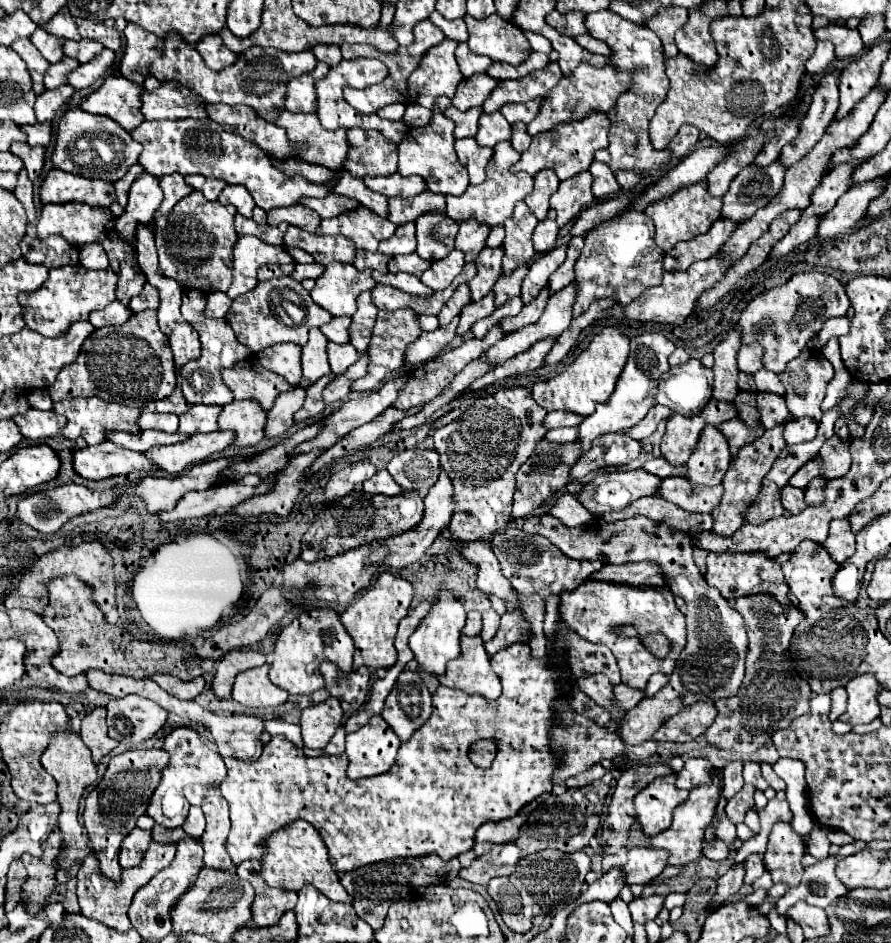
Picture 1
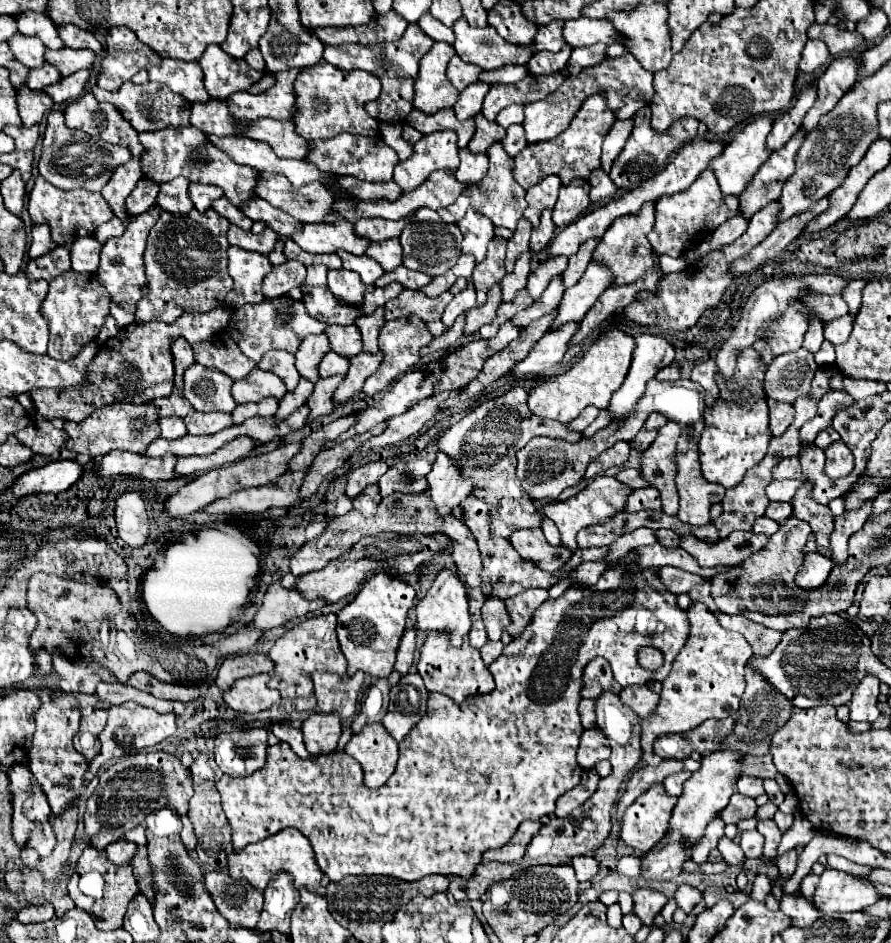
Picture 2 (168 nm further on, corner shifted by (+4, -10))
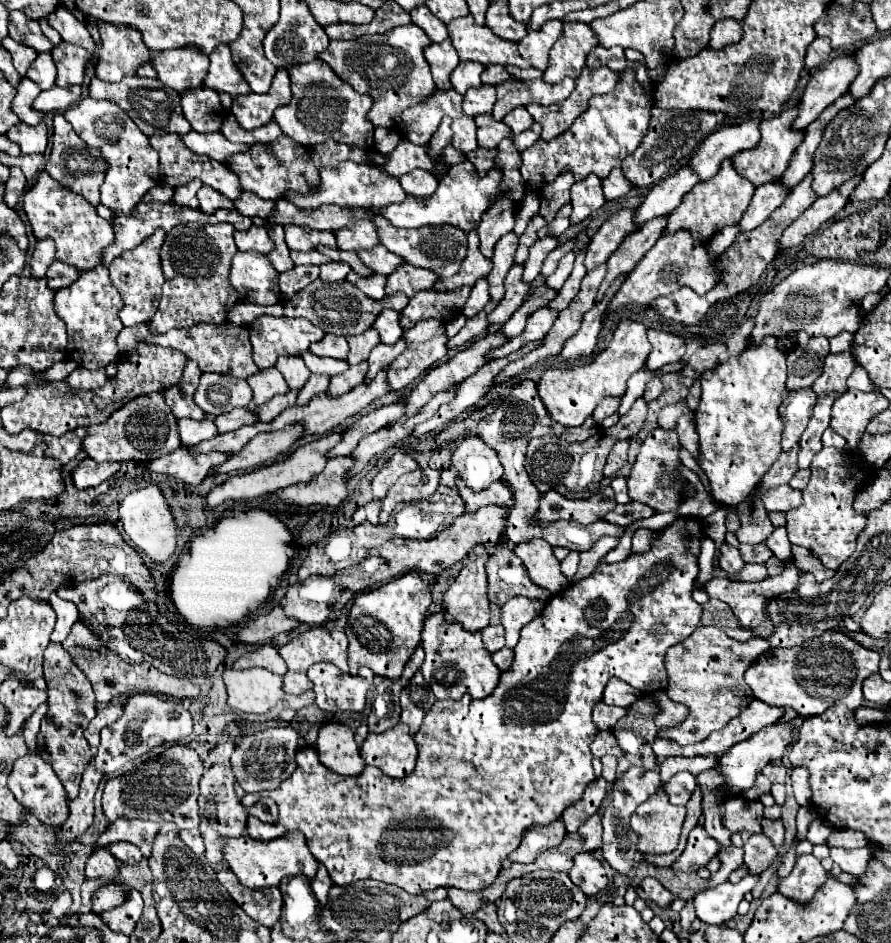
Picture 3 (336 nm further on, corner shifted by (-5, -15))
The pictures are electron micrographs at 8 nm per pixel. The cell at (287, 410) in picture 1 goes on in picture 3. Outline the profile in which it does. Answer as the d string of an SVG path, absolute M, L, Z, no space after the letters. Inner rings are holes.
M312 374L312 376L308 378L308 382L306 382L306 384L300 388L300 392L298 392L298 404L304 406L304 404L310 402L312 396L316 396L316 394L320 394L320 392L326 392L326 390L328 390L328 382L330 382L328 376L316 376L316 374Z

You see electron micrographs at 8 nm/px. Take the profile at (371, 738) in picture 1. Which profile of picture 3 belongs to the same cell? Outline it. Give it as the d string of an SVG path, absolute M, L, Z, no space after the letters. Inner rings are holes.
M404 722L394 728L374 734L370 732L362 744L362 758L366 764L380 768L390 778L408 776L416 766L416 744Z

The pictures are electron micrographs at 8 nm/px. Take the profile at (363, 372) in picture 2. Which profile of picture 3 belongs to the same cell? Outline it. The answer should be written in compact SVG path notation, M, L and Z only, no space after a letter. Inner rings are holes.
M400 338L394 346L388 346L388 344L378 344L372 352L370 352L370 356L368 356L368 364L370 364L370 370L368 370L368 376L366 376L366 380L370 380L370 378L374 378L380 370L384 370L396 356L400 356L402 352L404 352L404 340Z

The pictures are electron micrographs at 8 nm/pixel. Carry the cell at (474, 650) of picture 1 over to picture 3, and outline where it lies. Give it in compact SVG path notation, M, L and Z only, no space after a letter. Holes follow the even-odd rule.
M438 610L424 620L422 650L426 658L420 670L438 700L460 700L464 694L470 694L474 698L486 698L488 694L492 694L500 680L500 670L492 662L492 656L486 650L480 632L470 632L458 622L446 622L444 610Z

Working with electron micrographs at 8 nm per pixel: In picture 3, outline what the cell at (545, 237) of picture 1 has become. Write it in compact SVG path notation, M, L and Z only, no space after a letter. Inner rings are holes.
M566 204L564 208L560 208L560 212L556 214L556 218L554 218L548 226L544 226L544 228L538 232L538 236L540 236L540 238L560 236L560 234L570 226L570 210L572 210L570 204Z

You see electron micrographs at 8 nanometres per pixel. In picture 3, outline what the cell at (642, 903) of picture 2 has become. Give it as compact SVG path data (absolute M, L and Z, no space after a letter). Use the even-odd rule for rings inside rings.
M648 876L648 878L642 880L640 886L642 886L642 890L644 890L658 906L662 906L662 908L668 906L668 904L672 902L672 898L674 898L674 896L656 880L656 878L650 878L650 876Z

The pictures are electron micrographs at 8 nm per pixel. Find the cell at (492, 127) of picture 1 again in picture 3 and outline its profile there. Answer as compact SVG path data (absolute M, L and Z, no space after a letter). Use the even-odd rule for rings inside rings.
M482 114L482 116L474 116L476 122L476 138L478 138L478 146L482 148L496 148L506 136L512 136L510 128L506 128L506 124L494 120L490 114Z

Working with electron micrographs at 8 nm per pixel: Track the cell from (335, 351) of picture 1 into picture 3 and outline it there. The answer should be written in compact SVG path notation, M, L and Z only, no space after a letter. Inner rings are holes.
M312 352L300 354L300 358L306 362L306 366L312 370L312 374L326 374L326 376L336 376L348 368L348 362L344 360L334 360L334 358L320 358L314 356Z

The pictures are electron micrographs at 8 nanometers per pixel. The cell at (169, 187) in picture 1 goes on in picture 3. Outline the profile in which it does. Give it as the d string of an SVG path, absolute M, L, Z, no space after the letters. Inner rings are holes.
M192 180L190 184L178 186L174 188L174 202L180 206L190 206L190 208L198 208L198 198L196 192L200 190L202 182L200 180Z

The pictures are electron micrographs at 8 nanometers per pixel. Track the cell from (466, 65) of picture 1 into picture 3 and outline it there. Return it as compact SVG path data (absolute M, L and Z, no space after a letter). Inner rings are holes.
M460 62L456 66L456 70L450 76L452 88L460 94L464 94L468 88L478 88L480 82L480 74L482 74L482 64L474 64L474 62Z

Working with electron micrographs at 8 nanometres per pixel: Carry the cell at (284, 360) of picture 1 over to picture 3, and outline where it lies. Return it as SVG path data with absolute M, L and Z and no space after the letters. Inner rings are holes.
M300 356L282 358L282 360L278 360L276 368L282 372L288 388L292 388L292 390L300 390L302 384L306 384L306 380L310 378L310 370L306 368L306 364L302 362Z

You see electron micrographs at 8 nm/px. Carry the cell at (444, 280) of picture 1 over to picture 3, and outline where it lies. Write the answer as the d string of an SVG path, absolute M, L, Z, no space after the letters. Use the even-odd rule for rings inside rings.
M472 230L468 234L468 250L466 250L466 258L462 260L462 266L458 270L458 274L454 274L452 278L446 280L438 280L434 290L436 292L446 292L446 290L454 290L458 286L474 286L474 282L478 278L486 278L492 270L492 260L486 258L480 252L480 242L478 242L478 234L476 230Z

